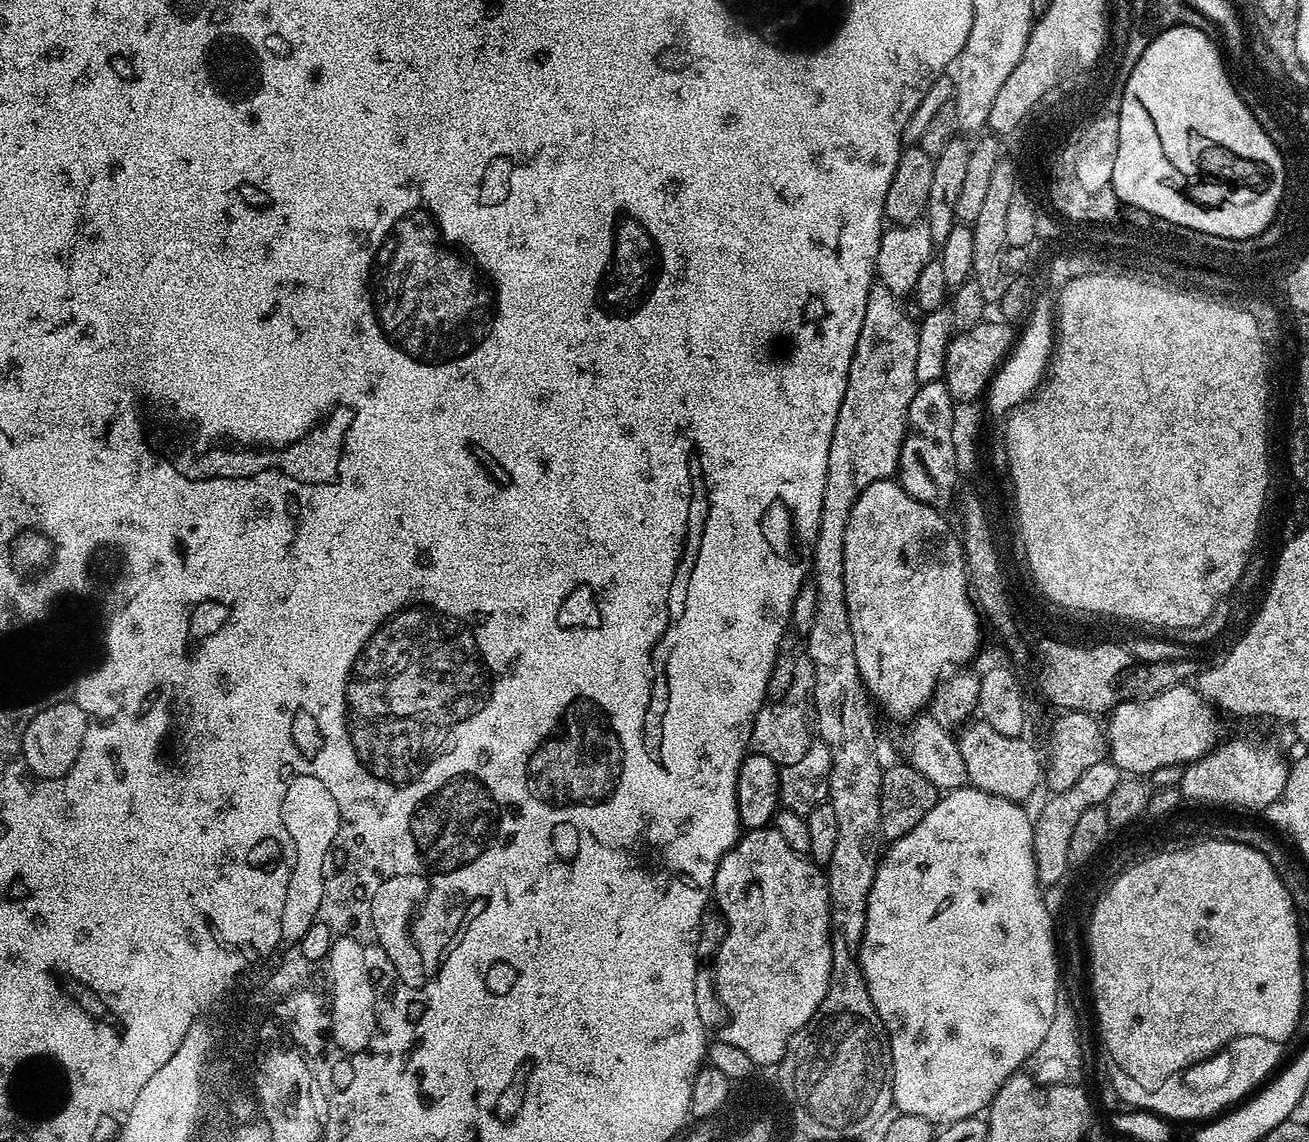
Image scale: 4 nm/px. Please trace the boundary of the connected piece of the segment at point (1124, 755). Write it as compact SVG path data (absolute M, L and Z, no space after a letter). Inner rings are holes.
M1177 686L1158 694L1154 698L1145 700L1135 700L1119 704L1112 709L1106 720L1106 733L1108 737L1108 747L1110 749L1110 759L1113 764L1120 767L1121 773L1144 772L1150 774L1158 770L1158 766L1174 766L1183 764L1185 766L1194 760L1201 760L1216 748L1220 736L1220 724L1216 721L1218 712L1209 701L1200 695L1199 691L1192 686Z

